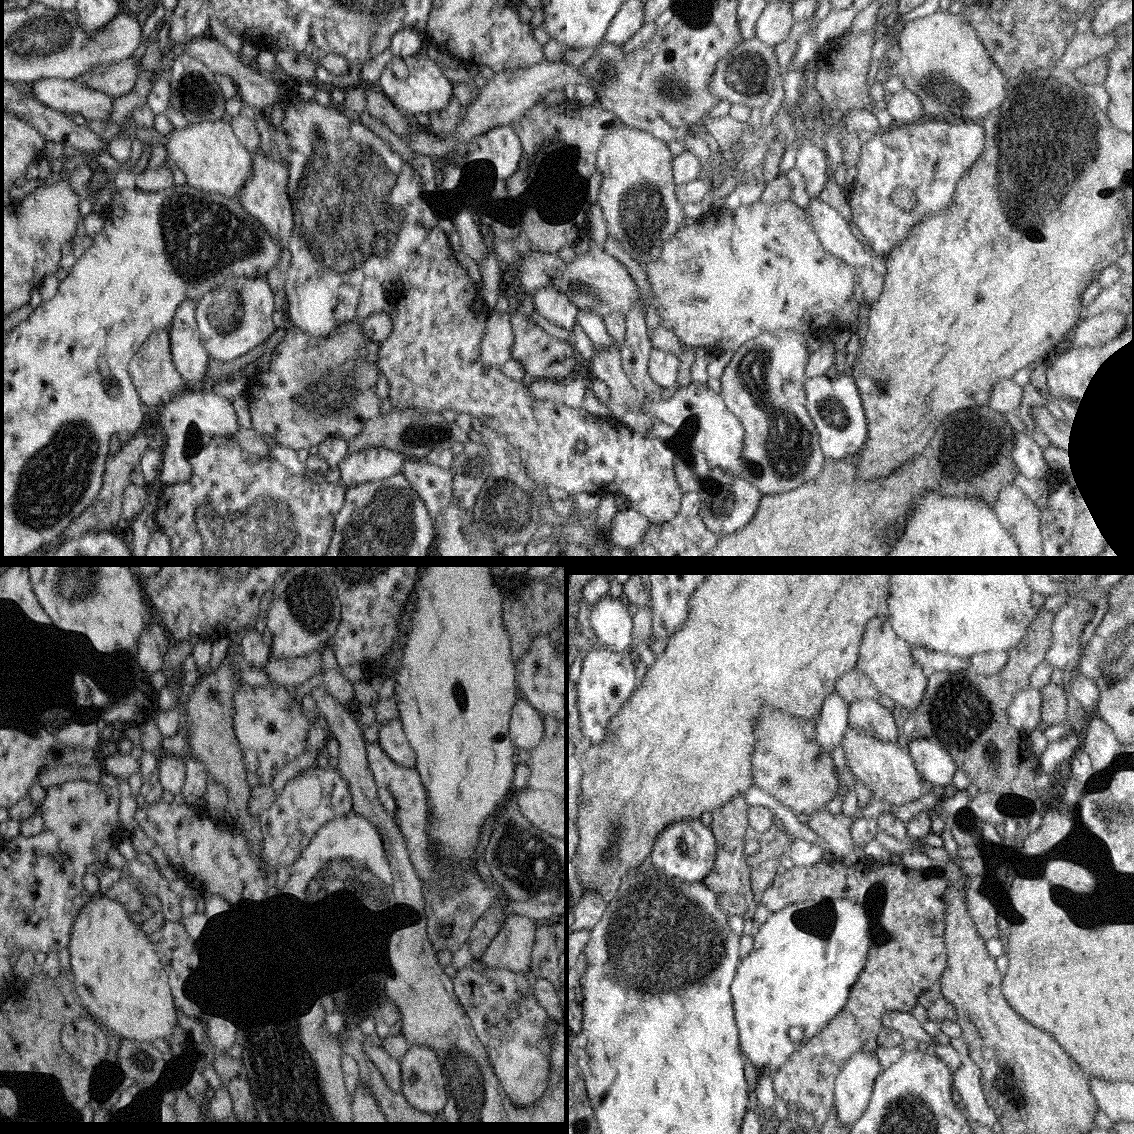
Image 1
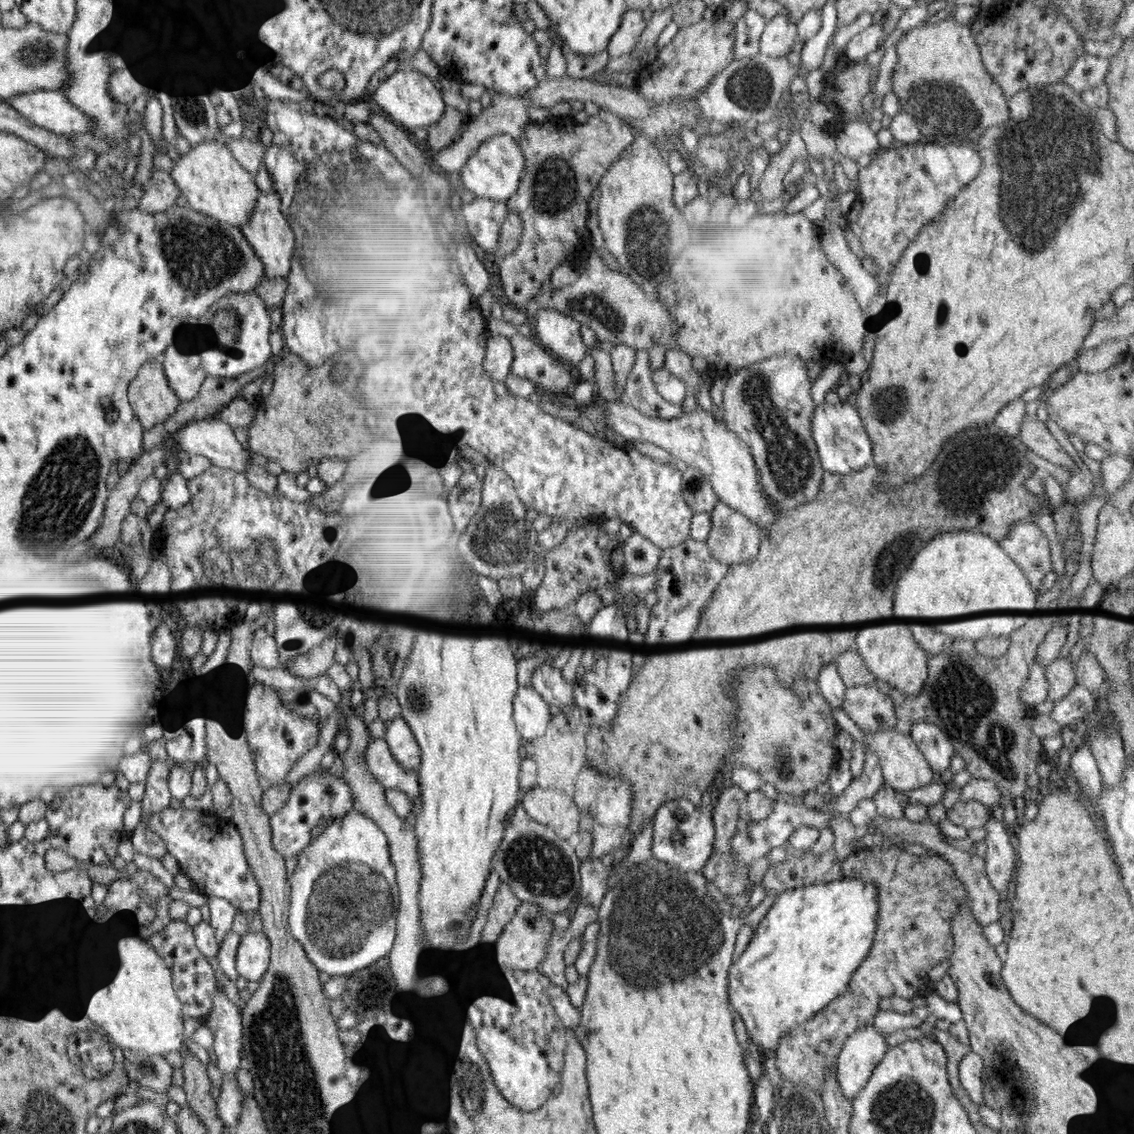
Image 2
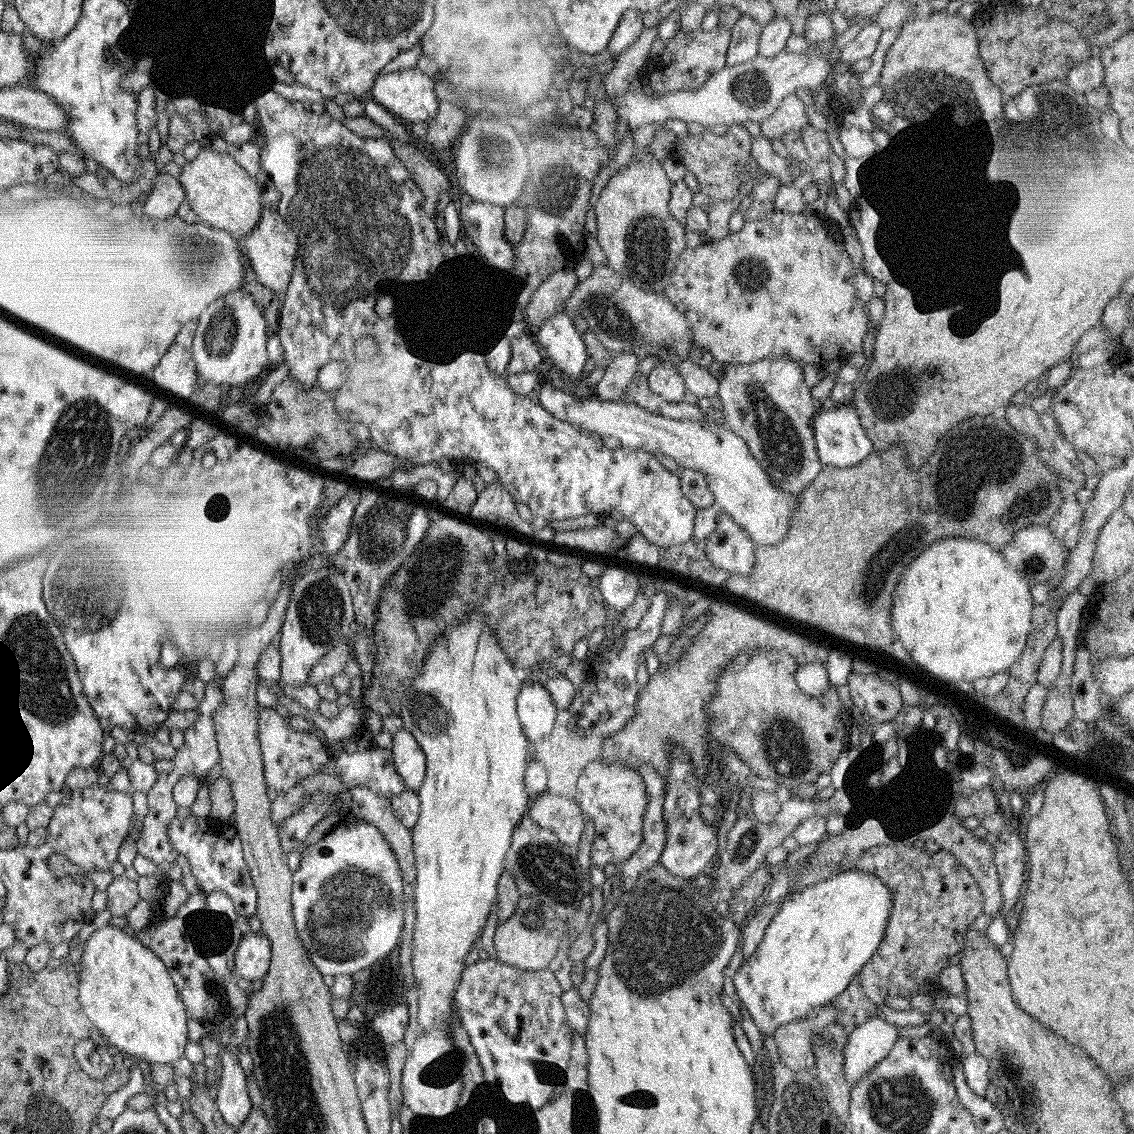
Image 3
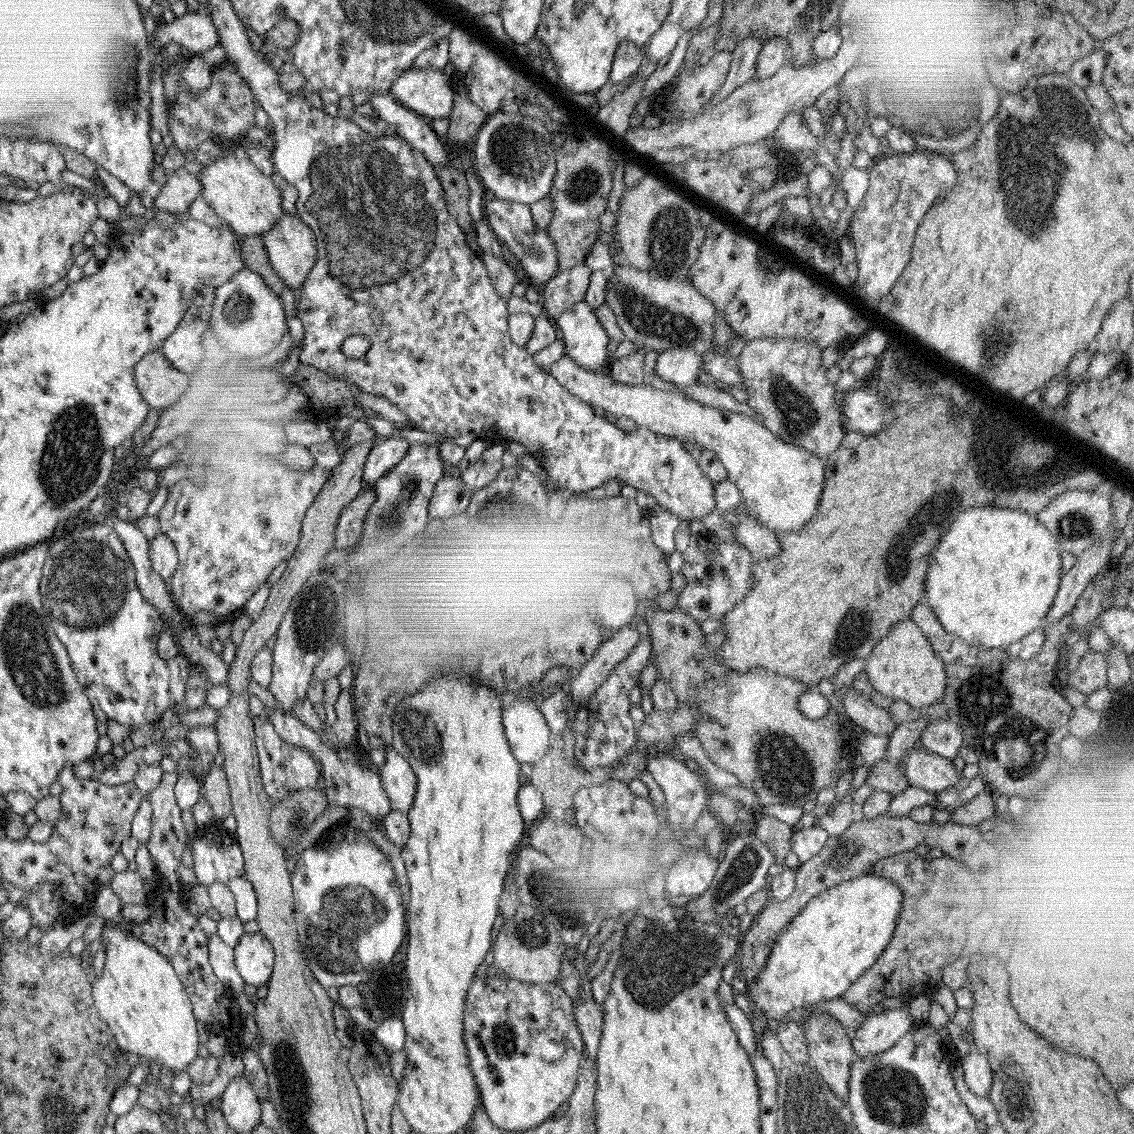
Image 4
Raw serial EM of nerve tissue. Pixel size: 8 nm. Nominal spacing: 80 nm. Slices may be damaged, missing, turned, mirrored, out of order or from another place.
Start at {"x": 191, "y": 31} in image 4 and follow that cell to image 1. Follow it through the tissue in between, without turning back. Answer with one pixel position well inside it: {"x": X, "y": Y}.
{"x": 22, "y": 46}

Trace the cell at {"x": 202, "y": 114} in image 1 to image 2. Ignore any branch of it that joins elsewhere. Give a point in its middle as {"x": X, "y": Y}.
{"x": 197, "y": 121}

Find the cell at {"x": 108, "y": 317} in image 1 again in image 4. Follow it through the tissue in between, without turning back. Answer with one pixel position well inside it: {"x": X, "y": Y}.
{"x": 52, "y": 394}

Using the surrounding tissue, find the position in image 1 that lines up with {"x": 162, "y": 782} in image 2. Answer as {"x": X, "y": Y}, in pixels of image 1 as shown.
{"x": 158, "y": 780}

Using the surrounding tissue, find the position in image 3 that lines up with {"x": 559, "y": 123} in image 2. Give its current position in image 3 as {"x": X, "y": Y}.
{"x": 557, "y": 123}

